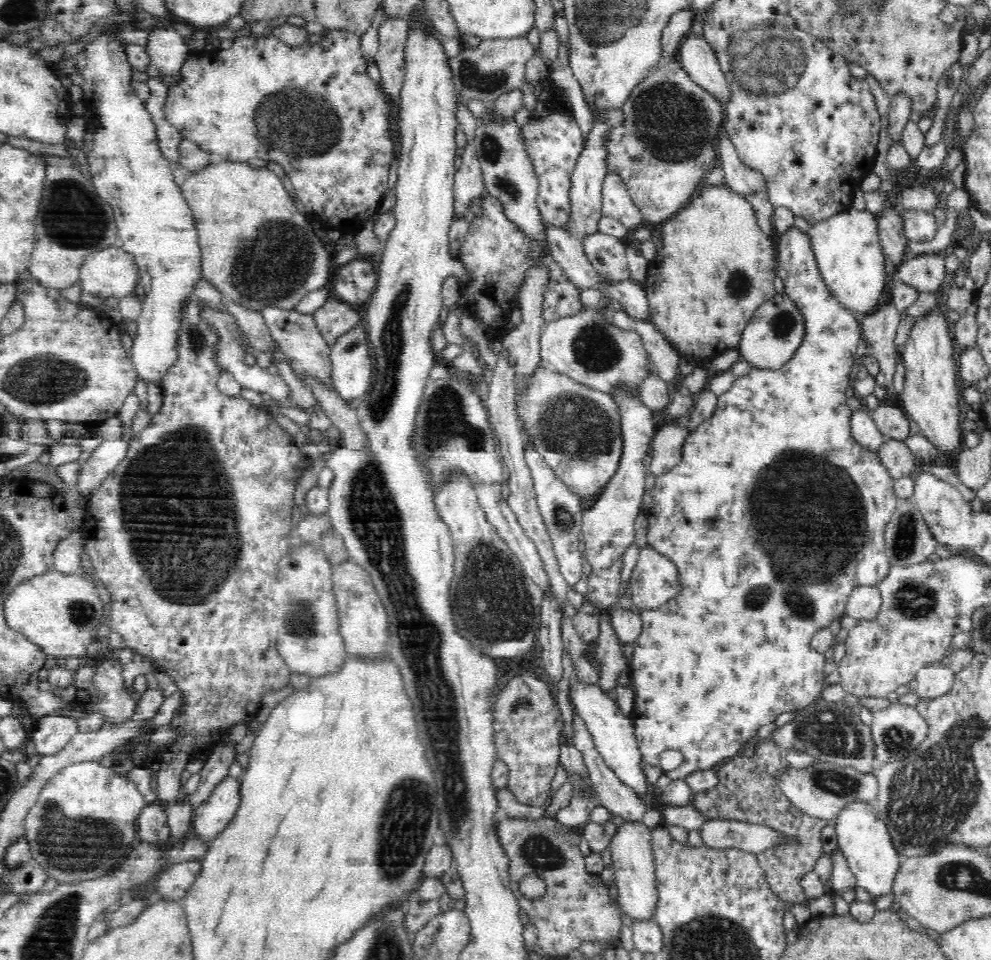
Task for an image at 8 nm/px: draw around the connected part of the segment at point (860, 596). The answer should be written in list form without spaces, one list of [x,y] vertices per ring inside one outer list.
[[[856,587],[848,597],[845,614],[859,619],[873,619],[879,612],[883,600],[880,589],[876,587]]]

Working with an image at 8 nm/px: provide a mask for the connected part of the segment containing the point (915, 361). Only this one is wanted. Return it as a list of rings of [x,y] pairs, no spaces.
[[[934,308],[920,318],[916,318],[904,346],[904,351],[900,352],[900,360],[903,360],[905,366],[905,383],[900,398],[896,398],[896,403],[900,405],[909,419],[918,426],[918,430],[920,430],[918,434],[923,436],[936,451],[933,454],[933,459],[930,458],[924,464],[929,464],[932,468],[944,468],[946,466],[946,468],[955,470],[958,453],[963,448],[963,433],[960,423],[962,412],[960,412],[960,404],[958,404],[960,394],[958,394],[958,386],[956,386],[956,361],[952,358],[955,347],[952,337],[948,334],[948,320],[944,318],[939,308]]]

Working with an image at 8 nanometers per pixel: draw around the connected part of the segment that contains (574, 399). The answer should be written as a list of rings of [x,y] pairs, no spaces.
[[[540,362],[529,377],[517,382],[513,410],[521,427],[521,436],[530,441],[534,453],[541,457],[553,476],[580,498],[600,493],[616,474],[622,459],[623,439],[618,403],[611,395],[579,383],[558,370],[546,368]]]

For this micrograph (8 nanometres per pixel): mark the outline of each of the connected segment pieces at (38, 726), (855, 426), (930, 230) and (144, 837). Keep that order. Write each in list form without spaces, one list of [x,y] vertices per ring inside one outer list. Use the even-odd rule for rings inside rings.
[[[78,715],[70,716],[52,716],[43,717],[35,721],[34,729],[29,733],[32,736],[32,742],[36,746],[37,757],[52,756],[58,754],[60,750],[66,748],[71,738],[78,734]]]
[[[870,410],[853,411],[850,426],[853,438],[870,452],[877,453],[886,442],[886,437],[876,426]]]
[[[908,208],[908,210],[904,209],[900,217],[908,242],[931,241],[937,234],[936,218],[933,211]]]
[[[159,801],[147,804],[135,820],[137,839],[162,847],[171,840],[164,804]]]

